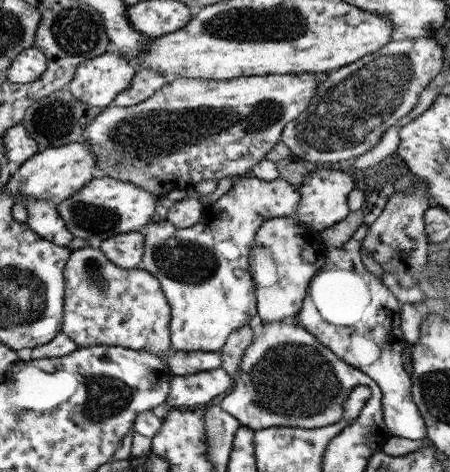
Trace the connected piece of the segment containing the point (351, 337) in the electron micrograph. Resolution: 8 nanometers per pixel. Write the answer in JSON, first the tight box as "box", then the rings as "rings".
{"box":[292,223,429,441],"rings":[[[362,223],[342,248],[328,249],[326,263],[310,280],[308,296],[292,322],[317,337],[342,361],[375,380],[381,389],[379,394],[382,395],[386,428],[392,436],[414,441],[426,439],[429,431],[425,417],[413,401],[413,395],[410,395],[413,383],[410,383],[402,363],[405,337],[402,337],[400,311],[404,305],[398,309],[394,293],[360,261],[360,243],[368,229],[369,226]]]}

